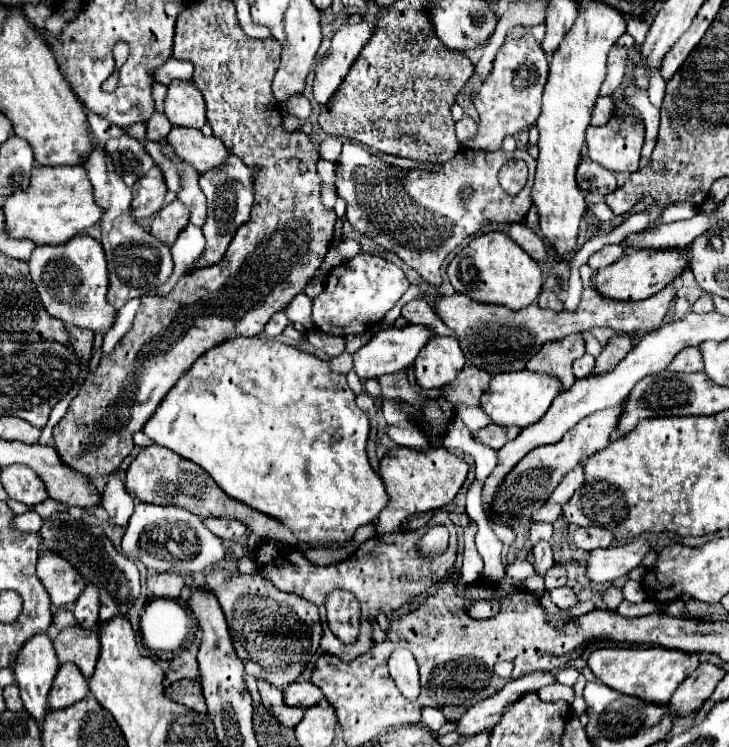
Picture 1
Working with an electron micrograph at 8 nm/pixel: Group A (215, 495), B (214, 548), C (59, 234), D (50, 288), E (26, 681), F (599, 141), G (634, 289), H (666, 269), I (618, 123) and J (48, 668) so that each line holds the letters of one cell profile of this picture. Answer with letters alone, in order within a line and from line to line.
A
B
C
D
E J
F I
G H

